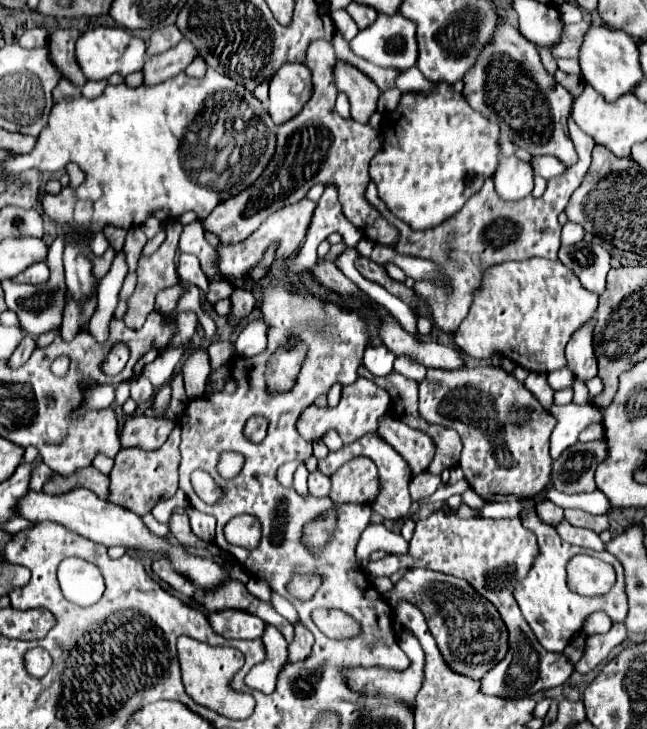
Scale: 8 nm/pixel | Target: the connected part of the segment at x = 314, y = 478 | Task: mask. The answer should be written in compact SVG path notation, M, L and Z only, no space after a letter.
M312 471L308 477L308 491L310 491L310 495L316 495L316 497L328 497L330 495L330 477L320 471Z

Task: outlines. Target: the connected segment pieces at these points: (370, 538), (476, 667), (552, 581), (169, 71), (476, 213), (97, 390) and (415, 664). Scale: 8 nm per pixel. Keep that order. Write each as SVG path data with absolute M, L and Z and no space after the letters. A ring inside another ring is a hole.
M380 521L370 523L356 547L356 563L364 569L364 563L368 563L368 555L372 551L386 551L390 555L406 555L408 553L408 541L404 541L402 535L388 531Z
M408 569L396 587L386 593L388 603L396 603L398 599L414 603L424 613L428 629L434 635L444 661L458 675L482 679L496 663L500 663L500 659L506 657L508 629L496 607L484 599L468 581L428 569Z
M536 505L526 507L520 514L522 522L527 528L531 529L538 539L538 547L540 547L540 557L536 557L536 563L532 563L528 575L514 587L514 595L518 601L518 607L526 619L526 623L532 627L536 639L540 641L540 645L544 645L546 651L552 653L560 653L570 639L580 631L582 621L586 615L594 613L594 611L605 612L612 623L620 623L626 619L626 593L624 593L624 575L622 575L622 565L606 551L592 551L592 549L584 549L584 547L574 547L566 541L560 539L558 531L552 525L544 525L540 523L540 519L536 515ZM578 553L587 553L596 557L604 557L606 563L612 563L612 567L616 567L616 583L612 587L612 591L608 591L608 595L596 595L596 597L582 597L576 595L574 591L568 589L566 585L566 563L572 555Z
M182 39L176 47L164 51L160 55L148 57L146 65L144 65L146 85L162 83L166 79L176 77L194 61L194 57L198 57L198 51L196 51L196 47L192 47L192 43L188 43L188 39Z
M571 116L568 118L568 132L580 159L566 173L548 179L548 187L542 197L536 199L530 195L520 201L504 201L496 195L492 179L486 179L484 187L468 199L462 211L458 211L444 223L424 231L414 231L404 222L396 219L378 197L376 185L370 181L366 189L366 199L382 213L384 219L388 219L402 233L400 241L396 243L396 251L408 257L434 259L434 263L440 266L442 273L451 281L448 288L444 288L440 282L432 283L426 279L416 281L414 285L414 291L430 305L434 321L442 331L454 333L458 329L458 325L468 315L470 303L474 299L474 291L482 287L484 271L488 271L490 267L500 265L504 261L522 261L532 257L558 259L560 231L562 231L562 225L558 223L558 215L566 209L572 191L582 183L590 167L590 151L594 147L594 139L585 134Z
M116 385L90 387L86 391L86 409L104 409L104 407L110 407L114 403L116 395Z
M402 633L402 651L408 655L410 659L410 667L404 671L392 671L392 669L384 669L384 667L350 667L344 671L346 683L352 691L356 691L358 695L364 697L374 697L374 699L384 699L384 697L392 697L394 701L414 709L416 707L416 695L420 691L420 683L424 681L424 651L420 647L420 641L410 635L410 633Z

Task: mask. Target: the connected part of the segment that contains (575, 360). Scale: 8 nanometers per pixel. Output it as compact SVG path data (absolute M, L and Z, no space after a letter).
M594 321L580 327L566 345L566 367L574 373L576 381L588 381L596 377L596 357L592 351L592 325Z

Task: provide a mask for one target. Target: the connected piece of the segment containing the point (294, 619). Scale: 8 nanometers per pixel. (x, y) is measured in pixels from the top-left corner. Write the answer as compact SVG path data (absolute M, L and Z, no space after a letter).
M272 593L272 605L274 605L274 609L276 609L282 617L286 617L292 625L296 625L296 623L300 621L300 619L298 619L298 611L292 607L292 603L290 603L288 599Z

